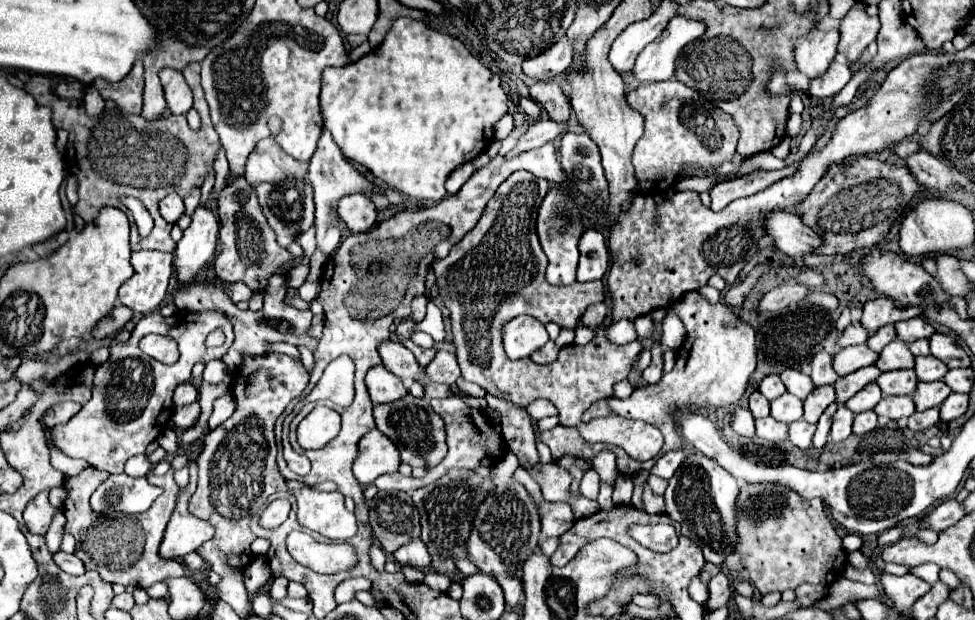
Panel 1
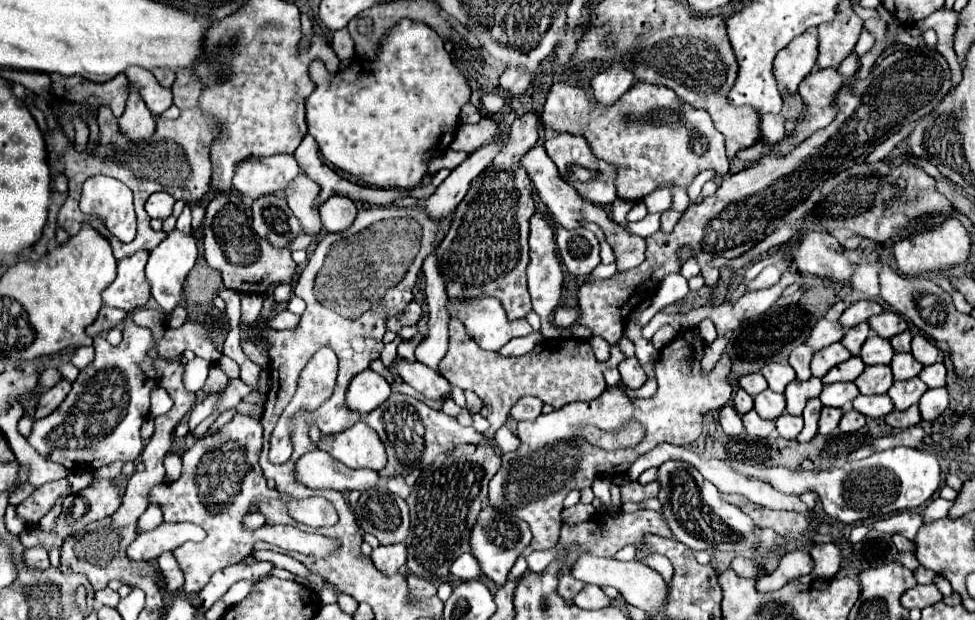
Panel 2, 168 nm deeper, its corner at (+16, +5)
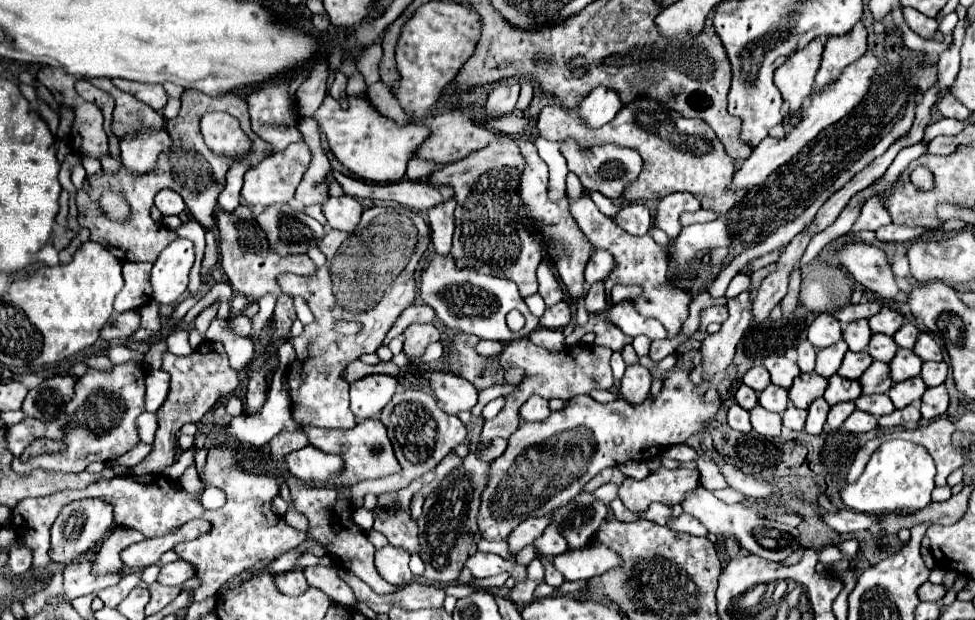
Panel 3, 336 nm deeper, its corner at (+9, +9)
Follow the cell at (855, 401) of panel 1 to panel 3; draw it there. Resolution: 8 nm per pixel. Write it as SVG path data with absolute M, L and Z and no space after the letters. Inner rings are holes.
M833 375L829 377L829 385L823 397L829 405L837 405L843 401L855 401L859 395L861 395L861 387L857 381L849 381L839 375Z

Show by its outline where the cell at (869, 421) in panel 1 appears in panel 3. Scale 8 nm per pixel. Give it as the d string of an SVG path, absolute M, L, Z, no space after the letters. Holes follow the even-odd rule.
M853 411L849 419L843 423L843 427L851 433L865 433L877 429L877 419L865 411Z

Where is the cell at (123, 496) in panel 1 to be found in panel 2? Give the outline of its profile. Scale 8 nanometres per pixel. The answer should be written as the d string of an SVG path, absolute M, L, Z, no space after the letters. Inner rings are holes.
M92 477L90 485L86 489L82 489L82 491L78 491L78 493L74 493L74 495L70 495L70 497L64 499L64 503L62 503L62 515L58 519L56 533L48 535L48 533L38 533L38 529L26 529L20 535L22 545L28 547L28 549L36 547L36 545L44 547L44 549L48 549L48 547L60 547L68 535L78 533L84 525L88 525L88 523L92 523L96 519L104 519L104 517L112 515L120 507L120 503L122 503L122 489L120 489L120 485L114 479Z

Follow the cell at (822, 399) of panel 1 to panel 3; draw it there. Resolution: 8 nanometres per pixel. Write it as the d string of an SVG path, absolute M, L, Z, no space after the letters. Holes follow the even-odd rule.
M801 373L789 389L789 401L799 409L807 409L817 397L823 395L825 387L827 387L825 377L817 373Z

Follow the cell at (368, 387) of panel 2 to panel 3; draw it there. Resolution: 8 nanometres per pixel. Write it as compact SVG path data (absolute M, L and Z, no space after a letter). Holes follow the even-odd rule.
M369 375L351 383L351 411L357 421L375 417L393 397L397 379L391 375Z

